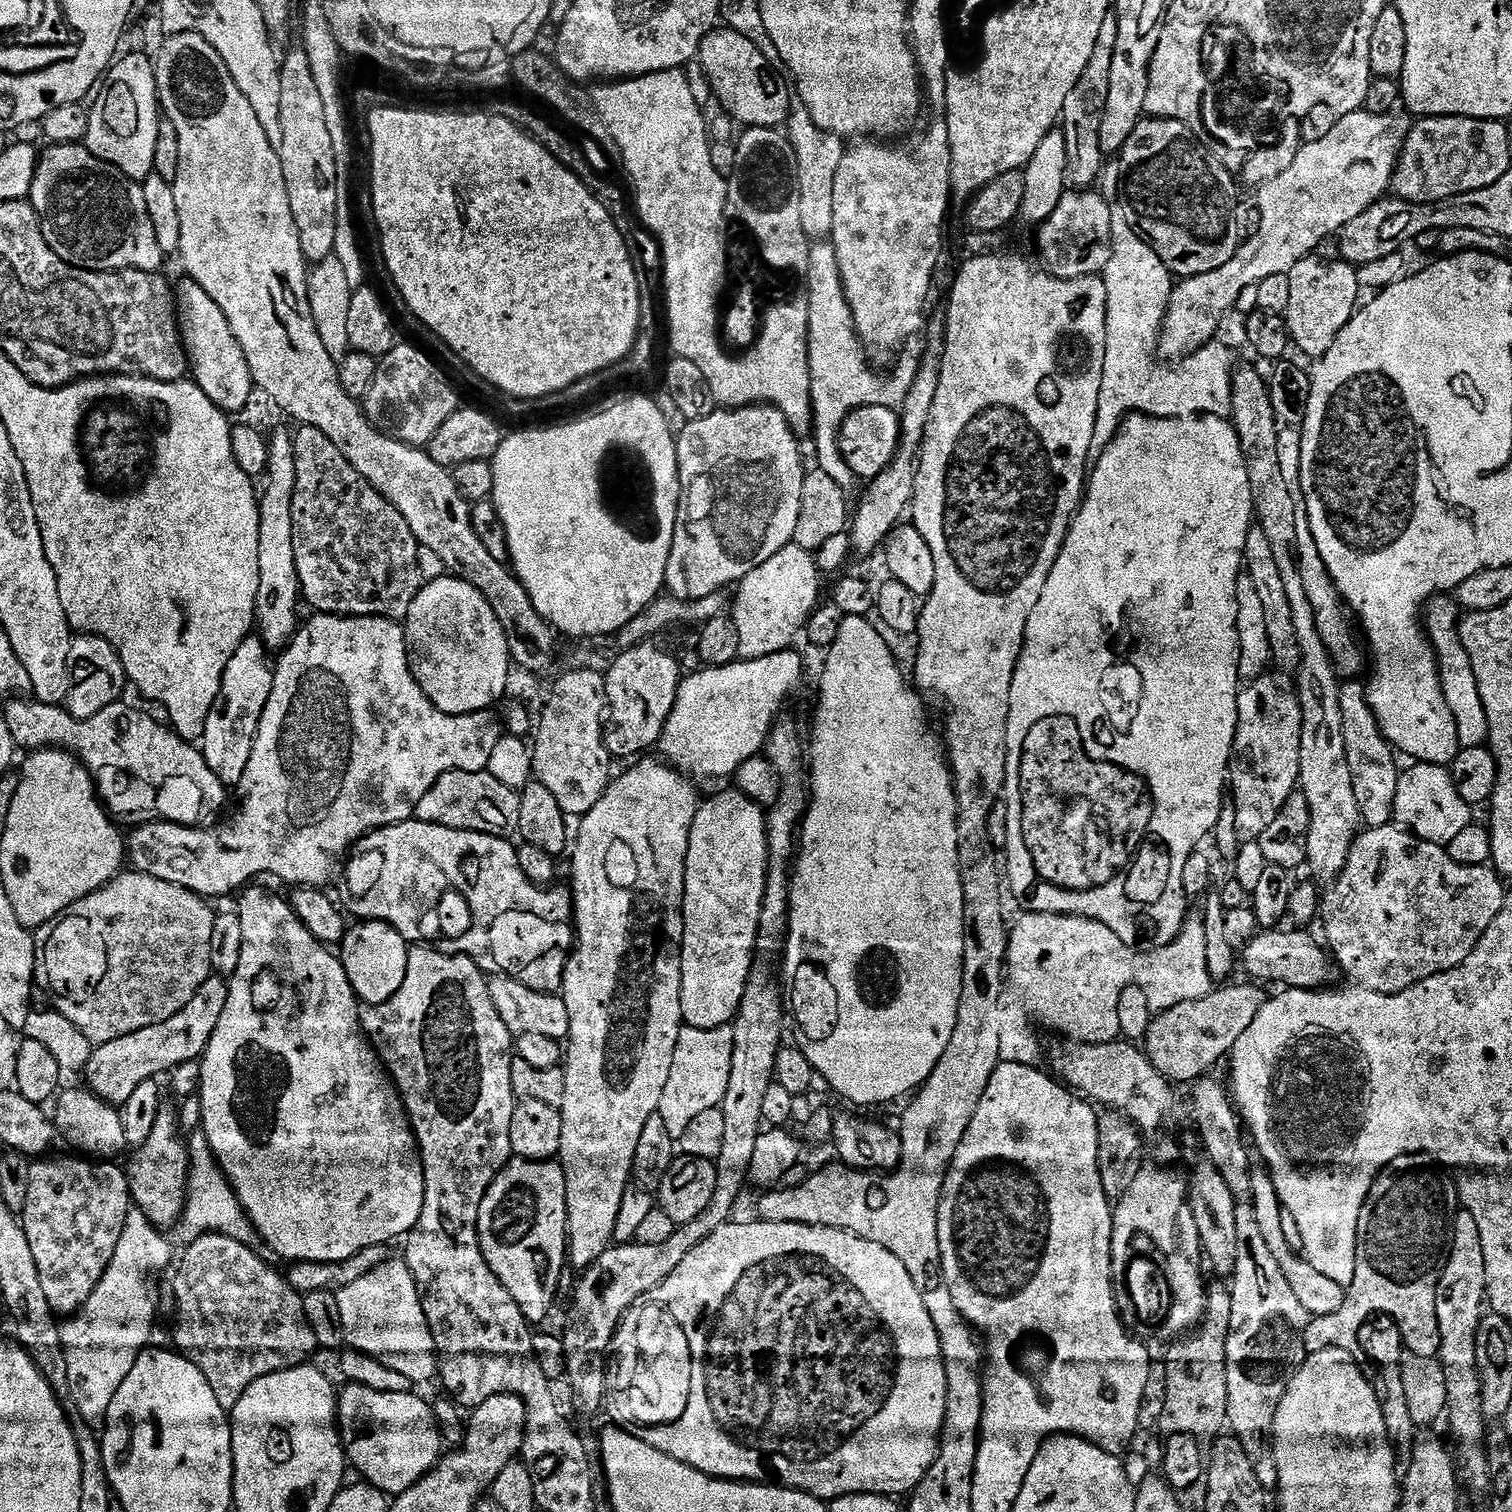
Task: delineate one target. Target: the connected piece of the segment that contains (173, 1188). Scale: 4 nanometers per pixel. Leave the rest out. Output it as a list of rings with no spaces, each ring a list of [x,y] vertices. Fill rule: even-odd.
[[[160,1107],[150,1136],[133,1152],[136,1153],[132,1161],[126,1164],[133,1205],[154,1225],[175,1225],[184,1215],[188,1190],[188,1145],[180,1131],[175,1107]]]

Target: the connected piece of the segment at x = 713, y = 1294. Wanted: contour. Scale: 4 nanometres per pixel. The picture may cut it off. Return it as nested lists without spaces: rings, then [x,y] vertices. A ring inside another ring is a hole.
[[[729,1222],[710,1234],[686,1258],[682,1258],[682,1266],[670,1274],[654,1290],[650,1290],[644,1296],[639,1296],[631,1308],[624,1313],[624,1319],[617,1331],[615,1341],[610,1349],[611,1359],[606,1364],[604,1386],[607,1395],[612,1400],[612,1416],[615,1427],[626,1430],[634,1438],[638,1438],[670,1454],[675,1460],[681,1460],[691,1468],[706,1473],[708,1476],[716,1476],[719,1480],[739,1480],[741,1482],[775,1482],[786,1488],[797,1488],[799,1492],[808,1492],[811,1496],[821,1498],[835,1498],[838,1496],[851,1496],[857,1492],[868,1492],[871,1496],[887,1496],[900,1498],[900,1495],[915,1492],[916,1487],[922,1482],[922,1478],[930,1470],[930,1466],[936,1461],[936,1455],[940,1453],[940,1432],[944,1429],[944,1415],[946,1414],[946,1398],[948,1386],[946,1382],[946,1366],[942,1356],[940,1335],[934,1330],[934,1322],[930,1320],[930,1310],[926,1310],[926,1302],[922,1302],[922,1294],[918,1294],[918,1286],[910,1278],[906,1266],[890,1254],[882,1246],[878,1246],[869,1240],[863,1240],[853,1232],[843,1232],[840,1228],[819,1228],[813,1224],[770,1224],[767,1222],[755,1222],[756,1224],[736,1224]]]

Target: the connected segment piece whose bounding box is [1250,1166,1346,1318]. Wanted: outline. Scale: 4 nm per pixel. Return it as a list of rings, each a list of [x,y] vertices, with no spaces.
[[[1253,1167],[1250,1199],[1254,1210],[1254,1218],[1258,1218],[1258,1226],[1262,1229],[1262,1238],[1266,1242],[1266,1247],[1270,1249],[1270,1254],[1274,1254],[1274,1259],[1278,1262],[1282,1275],[1286,1277],[1286,1282],[1290,1282],[1290,1287],[1294,1290],[1298,1303],[1308,1311],[1309,1317],[1312,1318],[1335,1314],[1337,1310],[1341,1309],[1344,1302],[1345,1285],[1333,1282],[1330,1278],[1326,1278],[1326,1274],[1314,1270],[1314,1266],[1310,1266],[1310,1262],[1304,1259],[1301,1253],[1292,1250],[1289,1243],[1286,1242],[1285,1232],[1282,1231],[1284,1205],[1278,1198],[1278,1190],[1274,1188],[1272,1174],[1267,1167]]]

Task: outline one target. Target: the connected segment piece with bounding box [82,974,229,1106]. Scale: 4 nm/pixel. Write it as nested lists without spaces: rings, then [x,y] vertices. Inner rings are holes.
[[[215,974],[208,977],[205,984],[186,1002],[186,1006],[174,1018],[166,1018],[166,1022],[158,1022],[158,1026],[146,1026],[146,1030],[138,1030],[134,1034],[126,1034],[114,1042],[93,1047],[88,1064],[82,1069],[87,1087],[103,1097],[108,1104],[123,1106],[126,1098],[142,1086],[142,1082],[160,1078],[171,1073],[173,1068],[182,1062],[200,1060],[208,1048],[214,1030],[218,1030],[218,1018],[222,1018],[222,1010],[226,1010],[229,981]]]

